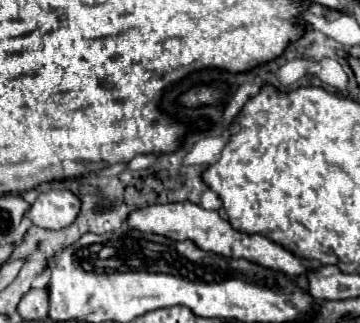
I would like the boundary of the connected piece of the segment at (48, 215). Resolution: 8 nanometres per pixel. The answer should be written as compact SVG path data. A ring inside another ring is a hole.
M47 190L41 192L27 216L33 224L49 230L61 230L75 222L81 202L71 190Z

